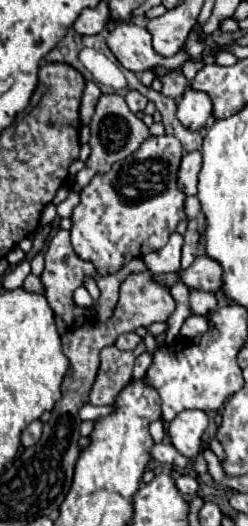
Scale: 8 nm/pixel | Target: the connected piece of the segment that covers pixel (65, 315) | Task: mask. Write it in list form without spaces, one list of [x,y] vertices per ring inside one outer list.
[[[57,230],[47,248],[45,248],[45,270],[41,274],[41,282],[45,284],[45,290],[47,290],[47,302],[51,306],[51,310],[61,316],[67,326],[71,328],[77,328],[77,324],[85,324],[85,320],[91,318],[91,312],[85,310],[85,308],[79,308],[73,304],[73,290],[79,288],[83,284],[83,278],[85,276],[97,276],[97,272],[93,272],[93,264],[81,260],[75,252],[73,252],[73,246],[69,242],[69,232],[67,230]]]

